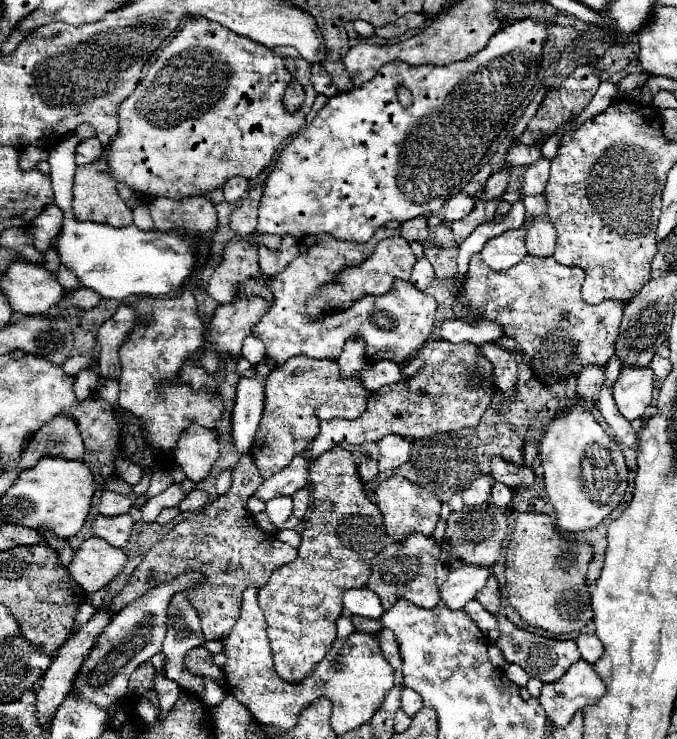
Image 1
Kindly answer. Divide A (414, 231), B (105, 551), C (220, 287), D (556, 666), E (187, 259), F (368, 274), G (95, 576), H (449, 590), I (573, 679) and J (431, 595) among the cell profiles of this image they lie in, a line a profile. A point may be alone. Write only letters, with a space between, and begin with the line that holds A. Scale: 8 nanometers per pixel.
A
B G
C
D
E
F
H
I
J

